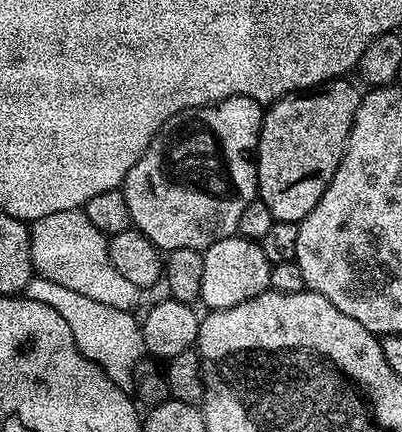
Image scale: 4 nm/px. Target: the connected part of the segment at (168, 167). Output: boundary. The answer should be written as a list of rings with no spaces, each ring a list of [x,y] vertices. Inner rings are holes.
[[[235,95],[229,99],[223,99],[217,103],[207,103],[205,107],[188,107],[178,112],[150,141],[146,153],[130,169],[130,173],[124,178],[122,190],[126,197],[126,206],[130,209],[132,227],[140,231],[148,240],[160,248],[161,252],[167,253],[174,249],[194,249],[203,251],[204,248],[214,245],[214,241],[222,241],[226,237],[238,232],[238,221],[246,205],[250,205],[258,197],[256,185],[256,148],[260,146],[260,130],[264,124],[265,108],[258,101],[254,101],[245,95]]]

